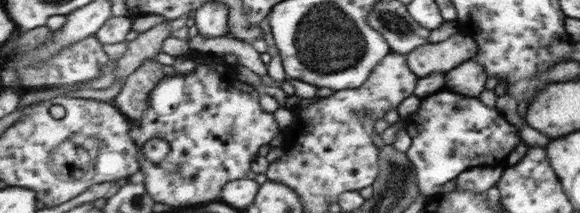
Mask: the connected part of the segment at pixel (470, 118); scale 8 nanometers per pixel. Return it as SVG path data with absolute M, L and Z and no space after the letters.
M444 89L421 99L420 107L405 118L405 126L412 138L411 148L406 153L414 164L420 192L428 196L439 194L439 186L451 182L462 172L475 167L492 168L502 164L504 159L522 142L518 128L510 124L501 115L499 109L483 104L478 97L468 97Z

